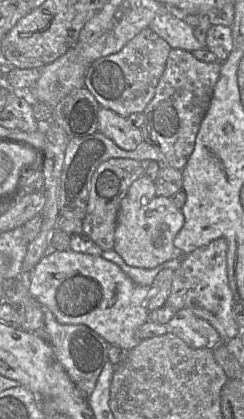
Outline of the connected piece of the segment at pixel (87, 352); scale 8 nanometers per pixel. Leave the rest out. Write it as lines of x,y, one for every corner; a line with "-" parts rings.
43,309
44,337
53,347
57,361
63,366
79,392
87,399
92,394
98,377
109,360
109,344
87,326
61,324
49,309

